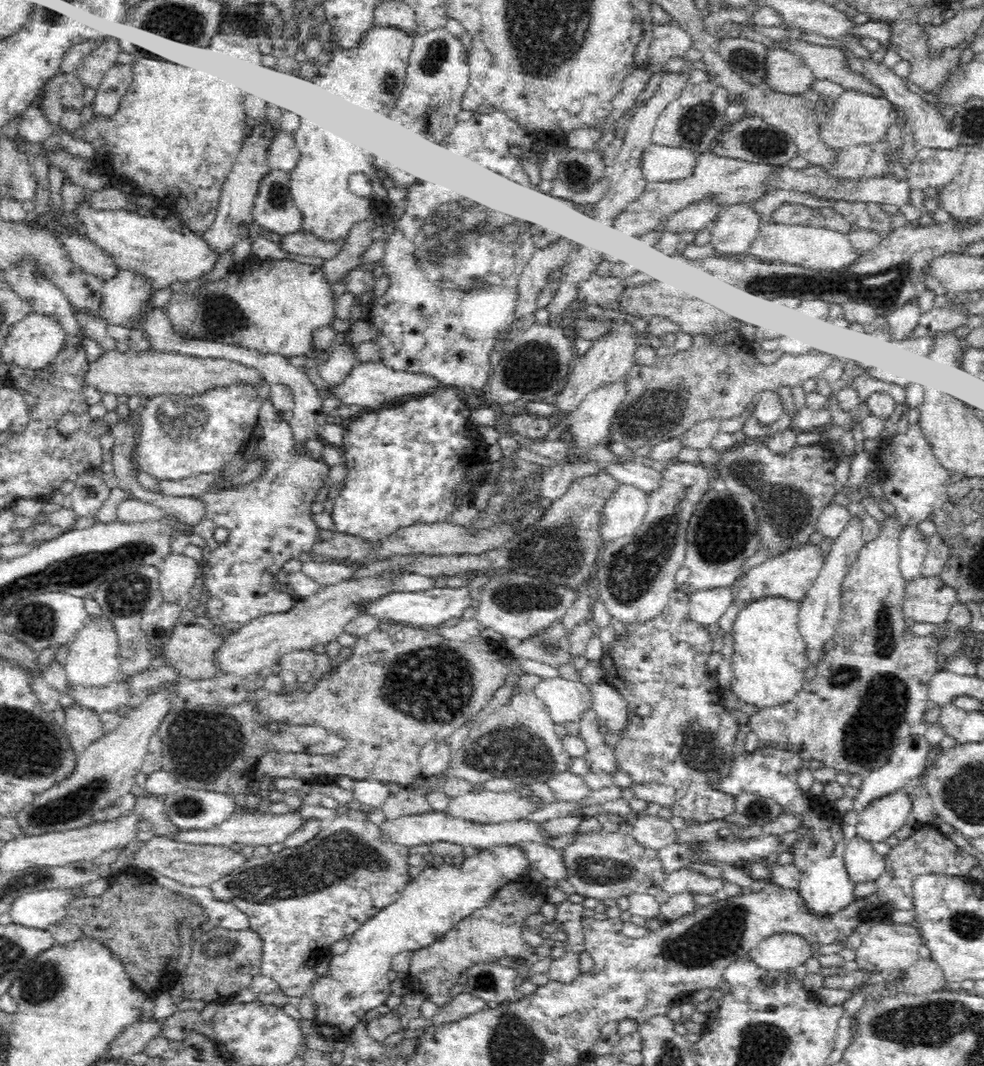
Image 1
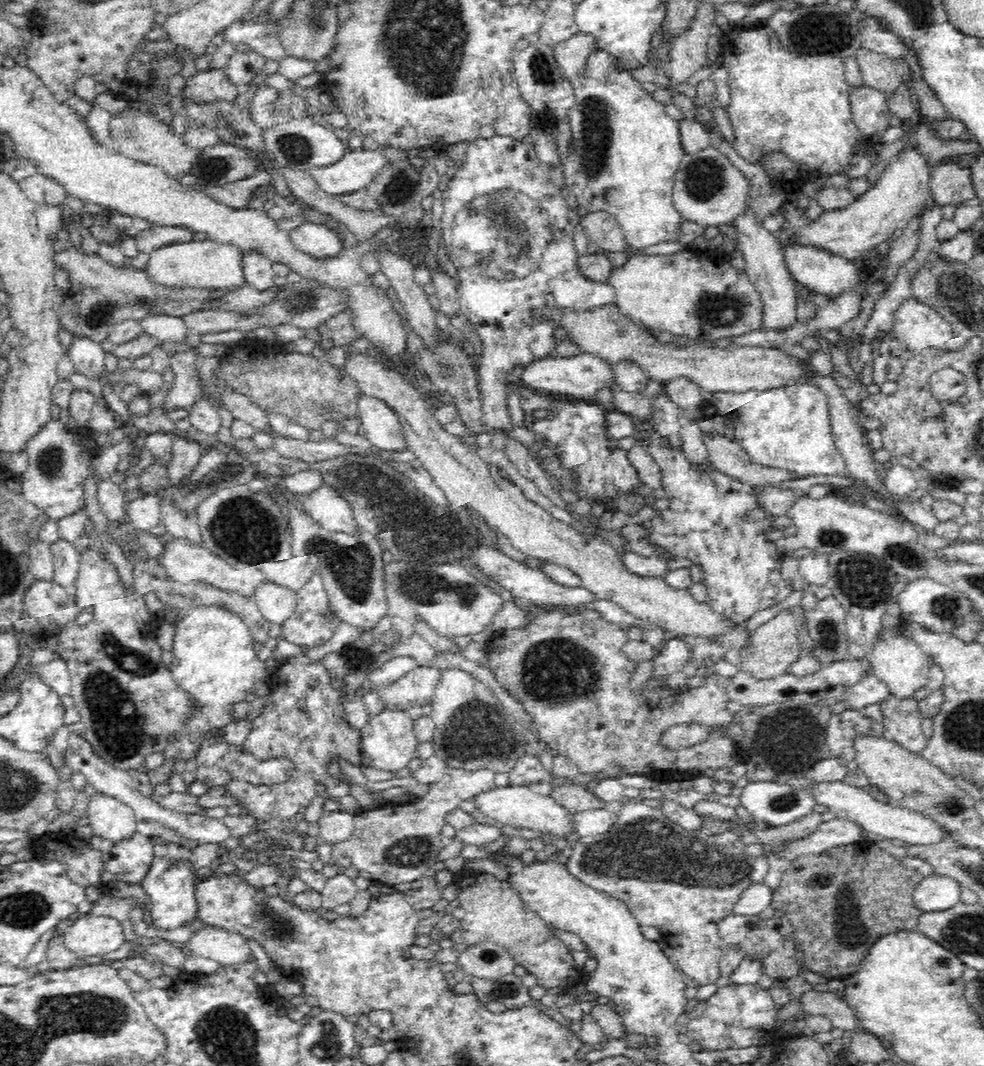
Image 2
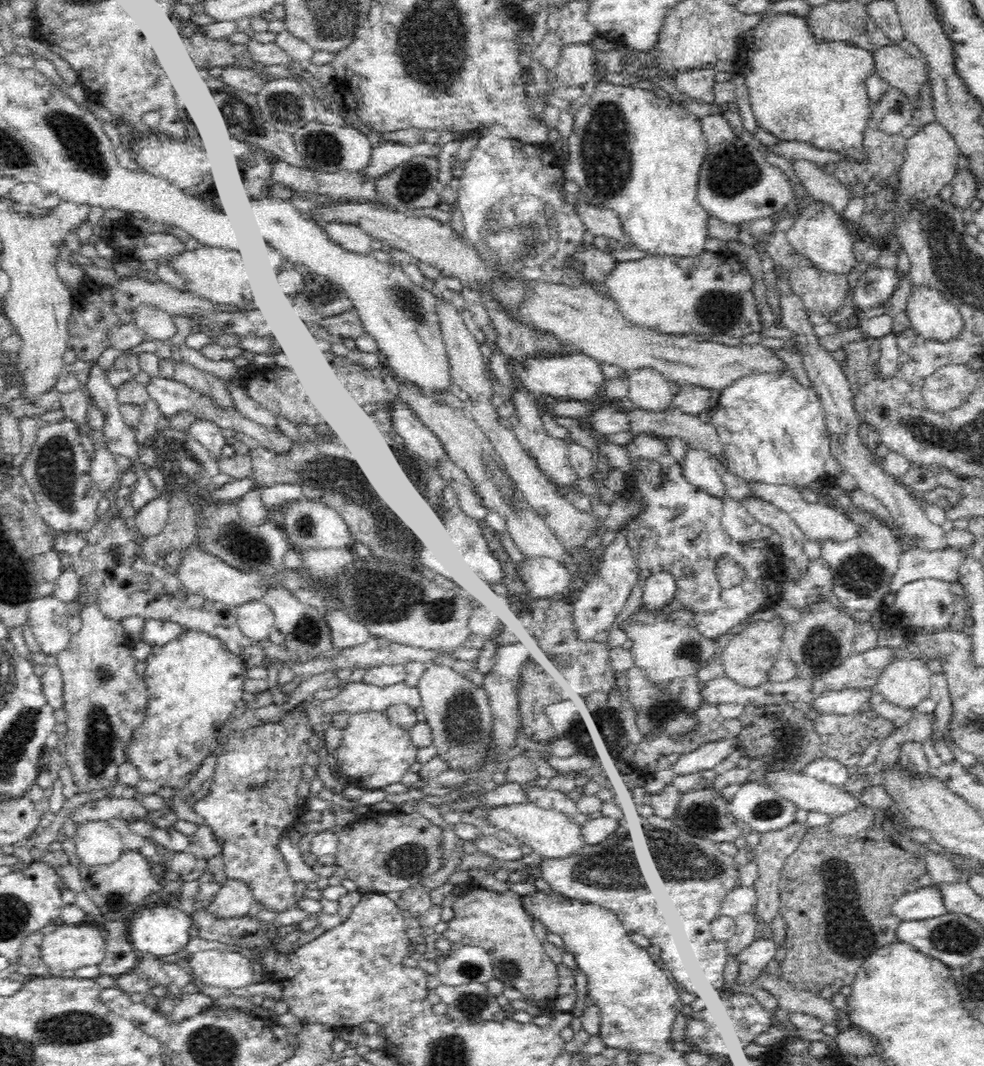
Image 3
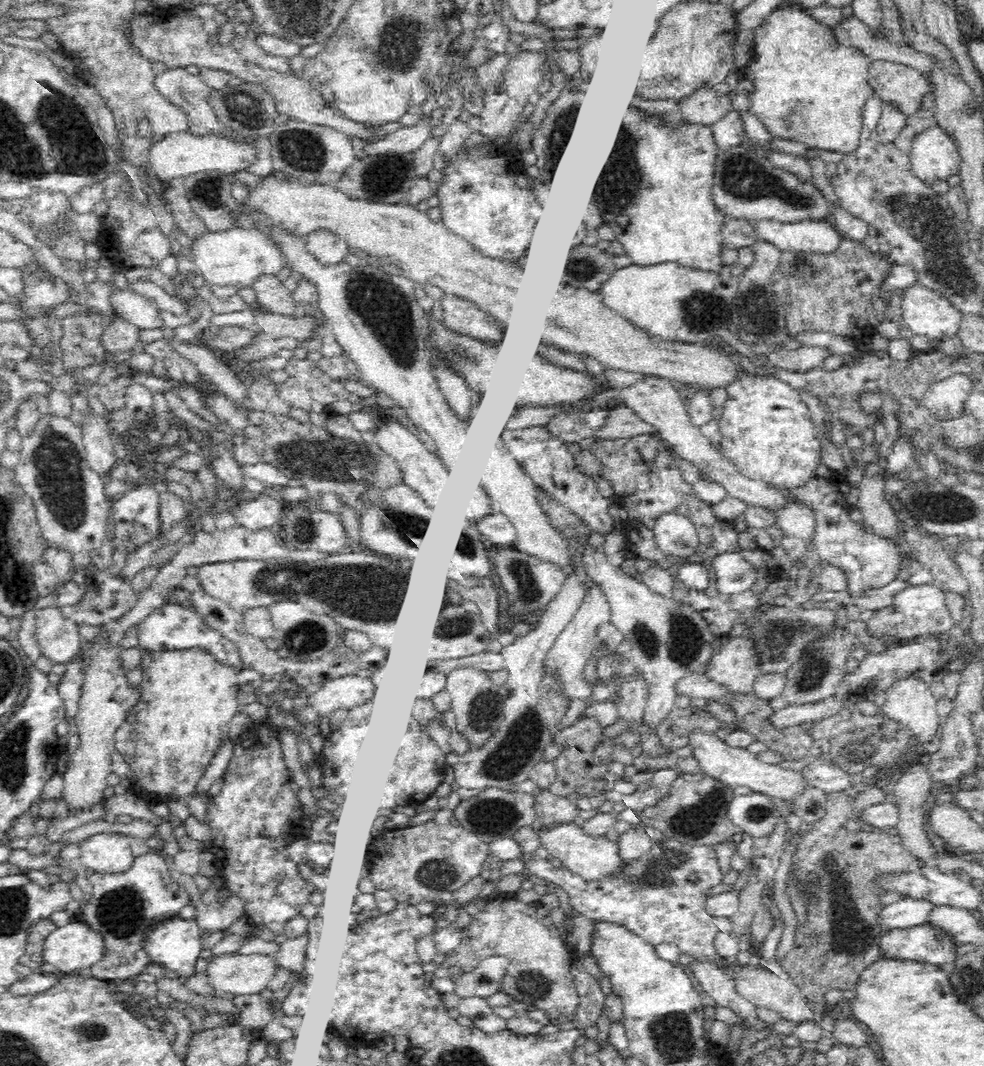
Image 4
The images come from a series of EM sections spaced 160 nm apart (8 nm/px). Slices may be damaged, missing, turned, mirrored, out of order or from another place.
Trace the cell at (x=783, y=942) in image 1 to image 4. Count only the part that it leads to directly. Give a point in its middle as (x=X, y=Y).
(x=240, y=974)

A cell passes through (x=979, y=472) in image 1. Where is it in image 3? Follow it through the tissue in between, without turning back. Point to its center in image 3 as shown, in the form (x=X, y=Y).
(x=39, y=305)

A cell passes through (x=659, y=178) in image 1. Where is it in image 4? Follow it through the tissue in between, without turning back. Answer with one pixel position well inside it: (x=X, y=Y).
(x=410, y=138)

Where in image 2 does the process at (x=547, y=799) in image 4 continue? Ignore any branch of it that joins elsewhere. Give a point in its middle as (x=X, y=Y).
(x=578, y=800)

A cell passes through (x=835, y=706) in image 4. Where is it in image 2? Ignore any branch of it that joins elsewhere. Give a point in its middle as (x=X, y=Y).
(x=870, y=692)

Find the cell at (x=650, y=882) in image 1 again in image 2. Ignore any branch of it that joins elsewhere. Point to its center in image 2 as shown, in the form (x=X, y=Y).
(x=398, y=845)

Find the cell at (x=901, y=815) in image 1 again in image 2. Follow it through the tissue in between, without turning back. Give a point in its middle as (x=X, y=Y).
(x=111, y=820)

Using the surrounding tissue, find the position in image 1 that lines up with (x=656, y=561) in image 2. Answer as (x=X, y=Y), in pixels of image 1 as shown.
(x=333, y=569)

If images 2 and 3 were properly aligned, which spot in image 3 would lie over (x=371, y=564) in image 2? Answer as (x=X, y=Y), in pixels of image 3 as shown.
(x=351, y=573)

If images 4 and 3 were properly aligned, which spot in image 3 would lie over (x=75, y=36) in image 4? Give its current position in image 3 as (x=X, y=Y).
(x=88, y=57)

